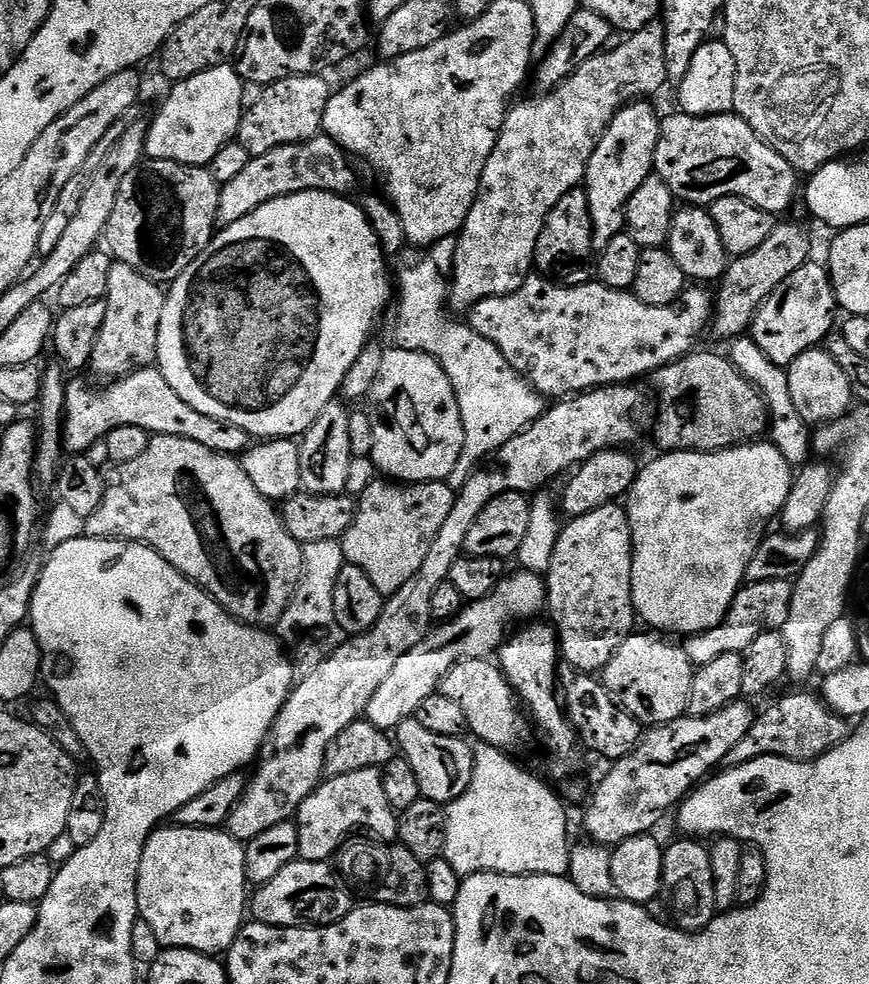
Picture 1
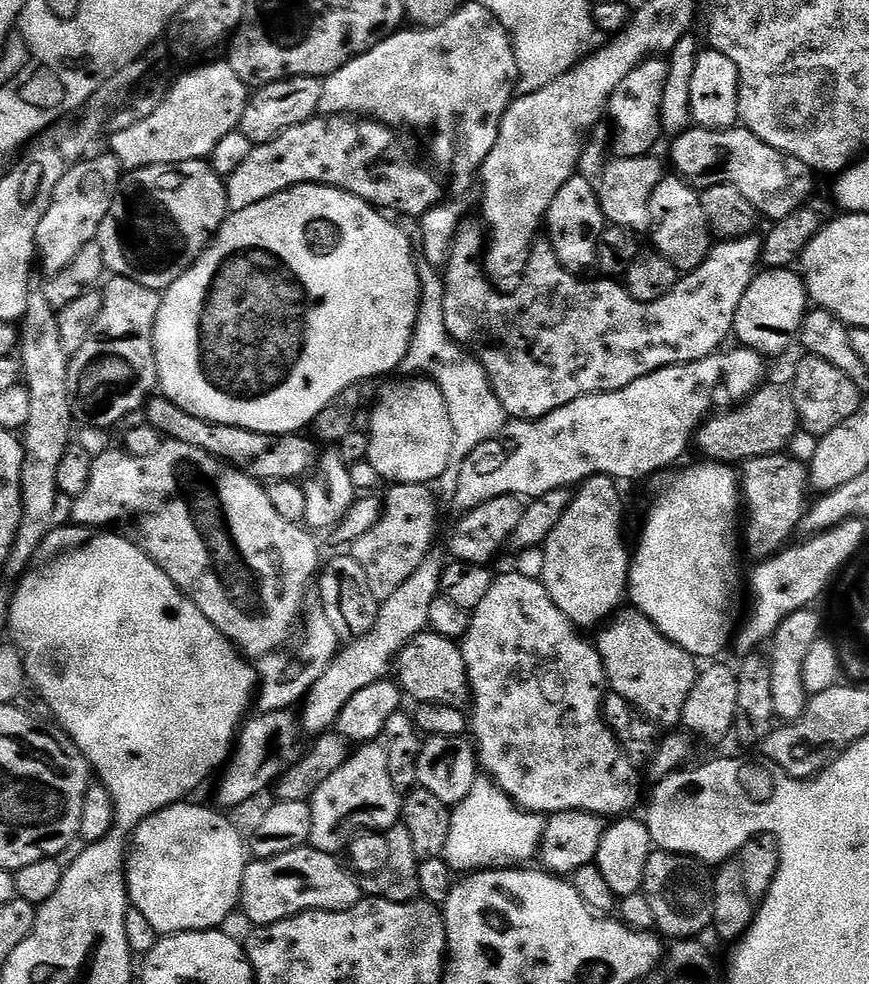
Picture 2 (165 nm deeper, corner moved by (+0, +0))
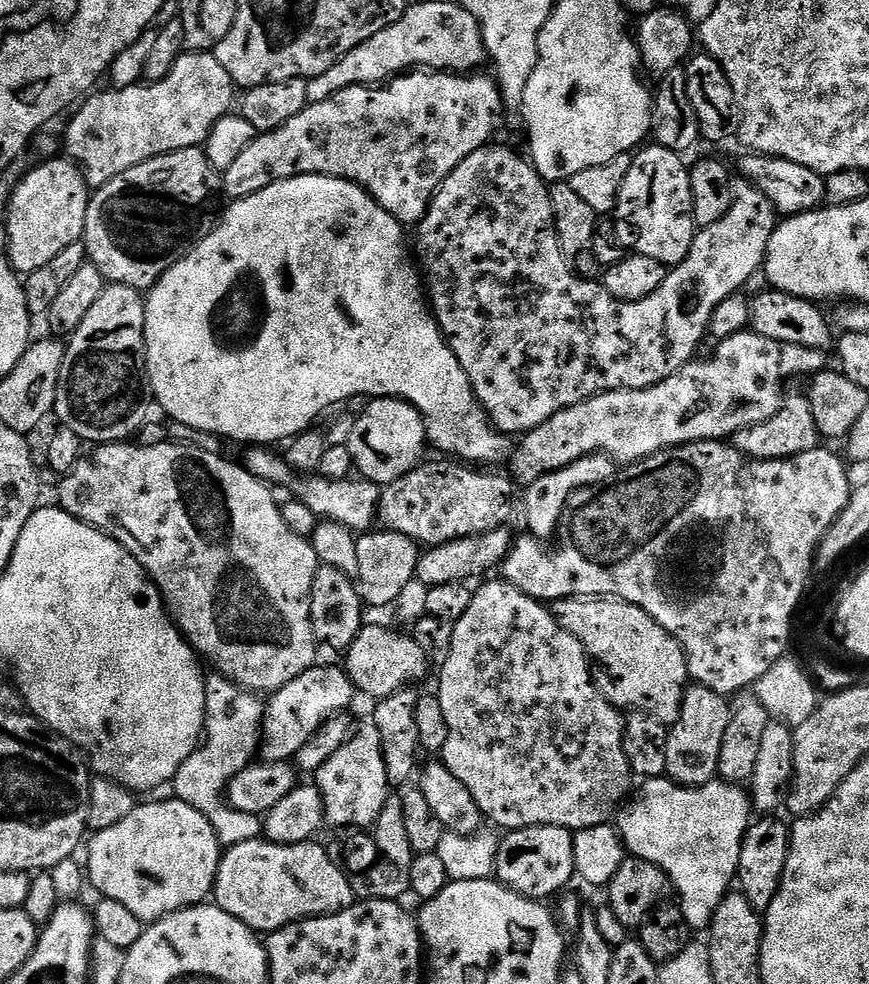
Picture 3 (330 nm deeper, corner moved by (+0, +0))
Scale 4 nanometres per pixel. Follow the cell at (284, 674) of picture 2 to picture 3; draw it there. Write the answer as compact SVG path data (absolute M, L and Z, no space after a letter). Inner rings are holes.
M212 674L207 677L207 682L208 719L206 721L206 739L196 749L196 753L193 756L186 758L186 762L180 767L176 777L171 780L170 788L176 791L173 792L175 799L186 802L186 806L194 806L194 810L198 810L208 819L210 826L214 826L221 845L233 848L242 842L259 840L262 836L261 817L254 814L242 814L242 810L231 808L228 805L226 793L228 791L228 783L238 775L242 767L240 755L244 752L244 744L259 745L261 743L266 704L257 693L241 688L240 685L233 682L233 680L226 679L225 676Z

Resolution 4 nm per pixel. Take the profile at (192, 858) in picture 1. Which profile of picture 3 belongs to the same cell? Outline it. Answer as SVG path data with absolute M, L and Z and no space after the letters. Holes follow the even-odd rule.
M175 798L156 800L153 804L137 803L136 809L122 822L102 830L87 841L88 860L86 859L86 880L100 891L106 900L122 902L138 918L145 922L155 922L166 918L183 908L194 908L203 904L213 895L216 875L220 869L222 845L214 826L194 806Z

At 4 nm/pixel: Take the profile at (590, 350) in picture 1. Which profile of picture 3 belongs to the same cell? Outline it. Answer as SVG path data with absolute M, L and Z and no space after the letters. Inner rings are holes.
M495 144L474 150L474 154L470 154L466 162L456 167L450 174L450 178L446 178L444 185L436 191L436 197L432 200L428 213L418 225L420 233L416 236L417 249L415 248L415 251L418 253L418 260L422 265L423 275L426 277L426 296L430 301L436 321L440 323L444 340L450 346L450 350L454 350L462 370L466 370L472 389L476 392L480 405L488 413L492 427L501 434L513 434L512 432L527 434L545 424L550 418L554 418L554 414L570 406L578 406L602 392L621 392L627 388L630 390L649 388L670 378L697 355L695 354L696 347L703 342L704 335L706 337L709 335L712 315L718 310L718 306L722 306L726 298L737 295L741 291L740 287L755 272L759 273L764 267L768 243L778 223L778 213L763 193L748 186L745 187L745 192L743 189L737 195L734 206L728 211L726 218L714 222L714 226L706 226L697 231L688 259L675 265L669 271L666 282L662 282L662 286L654 290L650 298L640 300L636 304L614 298L604 289L603 283L579 275L575 267L569 264L562 254L560 239L556 233L556 215L552 205L552 190L549 181L542 179L531 163L525 157L523 160L514 149L503 148L502 145Z

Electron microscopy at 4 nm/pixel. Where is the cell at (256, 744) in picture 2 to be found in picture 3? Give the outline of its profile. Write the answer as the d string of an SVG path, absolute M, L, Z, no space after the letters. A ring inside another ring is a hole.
M343 667L308 668L294 682L286 682L278 691L267 697L262 733L263 759L268 762L291 761L310 742L313 734L328 720L347 713L352 699L358 696L356 688L348 679Z

